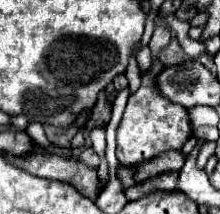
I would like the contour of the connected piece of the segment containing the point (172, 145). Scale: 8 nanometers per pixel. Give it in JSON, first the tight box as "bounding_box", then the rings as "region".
{"bounding_box":[116,23,192,167],"region":[[[156,23],[152,41],[148,45],[150,51],[152,51],[152,67],[142,77],[142,87],[134,95],[130,95],[124,117],[122,117],[120,125],[118,125],[116,157],[118,157],[118,163],[124,165],[124,167],[140,165],[140,163],[150,161],[150,159],[154,159],[154,157],[158,157],[160,153],[166,153],[166,151],[180,151],[184,147],[184,143],[188,141],[188,137],[192,135],[188,111],[184,107],[172,103],[156,87],[156,77],[164,69],[164,65],[160,61],[160,51],[168,43],[170,43],[170,31],[162,23]]]}

